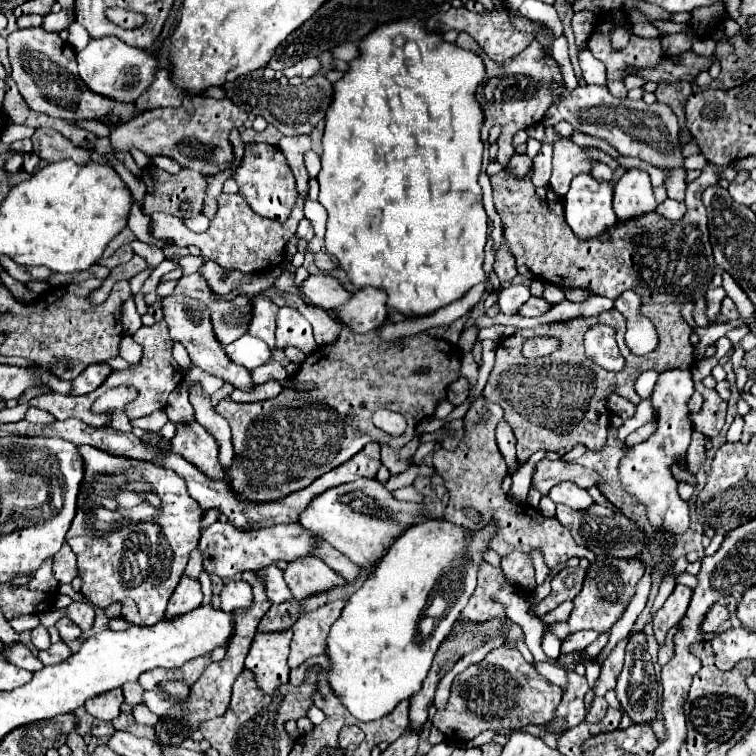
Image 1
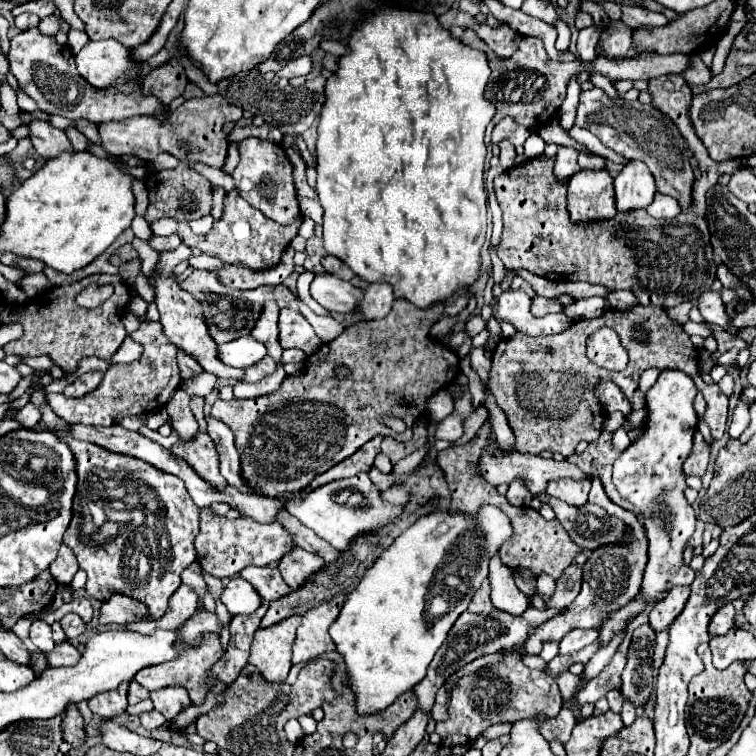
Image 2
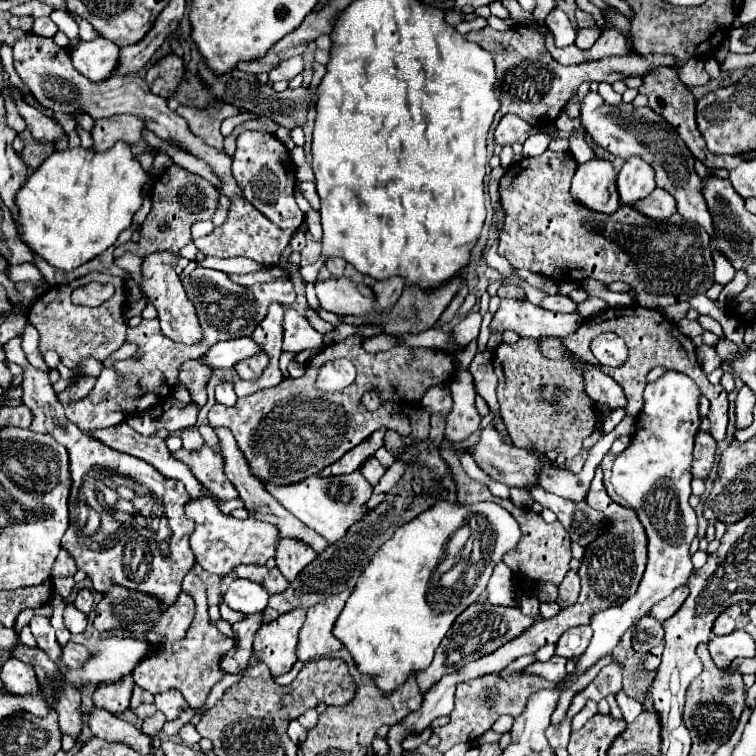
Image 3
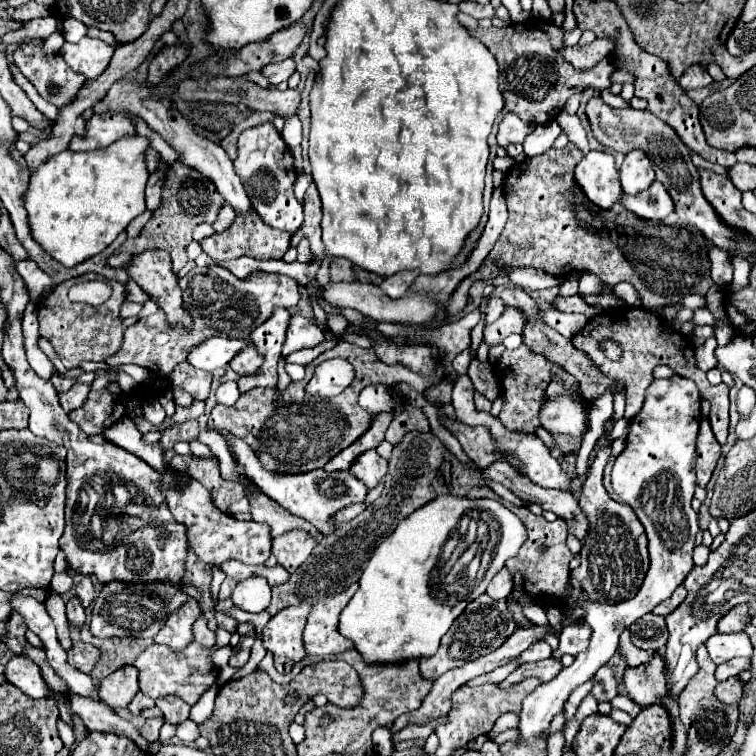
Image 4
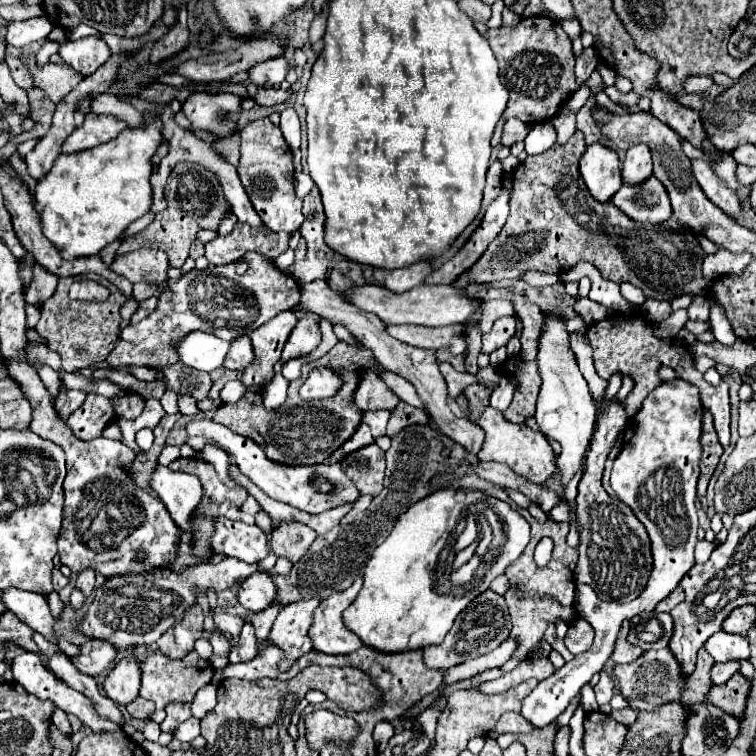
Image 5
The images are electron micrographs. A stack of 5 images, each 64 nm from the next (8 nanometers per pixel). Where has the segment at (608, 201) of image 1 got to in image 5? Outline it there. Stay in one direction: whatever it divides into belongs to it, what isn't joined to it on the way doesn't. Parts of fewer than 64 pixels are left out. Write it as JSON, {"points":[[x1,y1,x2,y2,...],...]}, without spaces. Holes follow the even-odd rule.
{"points":[[600,142,590,144,582,154,580,174,590,194,600,202,610,200,622,186,618,154]]}

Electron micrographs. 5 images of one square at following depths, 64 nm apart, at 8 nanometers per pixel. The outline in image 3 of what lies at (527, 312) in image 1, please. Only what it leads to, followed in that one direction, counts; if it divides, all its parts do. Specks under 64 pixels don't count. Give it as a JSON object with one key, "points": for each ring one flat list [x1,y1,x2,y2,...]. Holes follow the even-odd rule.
{"points":[[560,294,544,298,540,306,546,310,554,310,554,312,576,312,578,310,578,304,570,296,560,296]]}

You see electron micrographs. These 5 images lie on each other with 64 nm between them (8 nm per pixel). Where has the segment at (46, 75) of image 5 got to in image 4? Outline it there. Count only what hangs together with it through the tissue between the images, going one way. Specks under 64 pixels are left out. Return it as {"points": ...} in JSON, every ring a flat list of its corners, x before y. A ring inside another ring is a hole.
{"points":[[24,42,14,52,18,70,34,84,34,88,56,108,68,104,86,78,74,72,60,52,44,54,42,42]]}

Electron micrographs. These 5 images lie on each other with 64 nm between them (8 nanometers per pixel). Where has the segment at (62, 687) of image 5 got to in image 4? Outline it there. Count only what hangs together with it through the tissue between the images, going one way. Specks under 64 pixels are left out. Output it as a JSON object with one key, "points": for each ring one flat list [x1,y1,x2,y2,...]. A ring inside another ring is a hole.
{"points":[[12,656,6,664,6,678,10,684,18,686,24,694,32,698,52,698,54,692,48,688,48,684,42,678,40,668,24,656],[66,694,66,702,68,702,70,710,84,720,84,724,90,732,114,732,114,734,134,740,138,744,138,748,148,750,150,742,146,742,128,720,122,720,108,706,98,704,98,700,82,698,78,694]]}

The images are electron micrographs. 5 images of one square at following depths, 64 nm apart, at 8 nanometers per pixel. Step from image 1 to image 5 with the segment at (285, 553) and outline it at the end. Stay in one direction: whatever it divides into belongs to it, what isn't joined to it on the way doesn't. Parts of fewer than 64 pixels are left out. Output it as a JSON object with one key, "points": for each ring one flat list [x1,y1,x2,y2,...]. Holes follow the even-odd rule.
{"points":[[156,466,150,480,152,492,164,502,172,520,190,534,190,512,202,498,202,484,196,476,184,472,172,472,166,466],[216,518,216,530,210,538,214,554,234,556,242,562,256,564,268,556,268,538,262,528,234,522,228,518]]}

